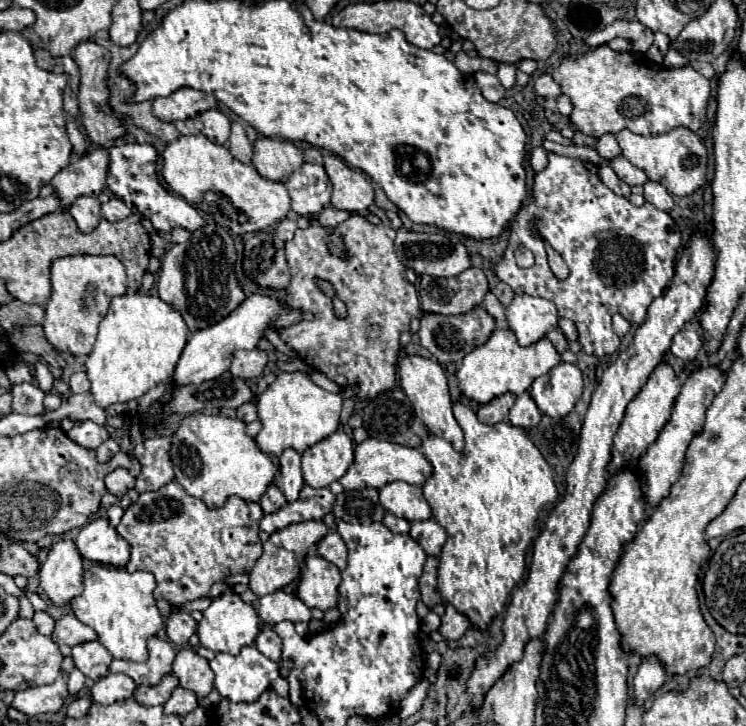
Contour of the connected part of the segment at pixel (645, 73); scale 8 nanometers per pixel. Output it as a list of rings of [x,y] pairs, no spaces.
[[[601,44],[593,50],[587,50],[583,56],[567,56],[557,68],[551,72],[553,80],[561,86],[561,92],[571,100],[573,112],[571,122],[587,136],[599,138],[607,132],[617,134],[621,130],[631,130],[633,134],[653,136],[671,132],[677,126],[685,126],[697,132],[705,122],[707,100],[711,96],[711,82],[703,78],[691,66],[683,68],[665,68],[649,62],[647,58],[639,58],[635,52],[617,52],[607,44]]]

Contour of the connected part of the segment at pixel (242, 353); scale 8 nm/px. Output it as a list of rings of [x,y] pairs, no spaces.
[[[255,348],[255,350],[237,350],[233,354],[229,372],[233,376],[237,376],[237,378],[243,378],[243,380],[255,380],[257,376],[263,374],[265,366],[267,366],[265,350],[261,350],[261,348]]]

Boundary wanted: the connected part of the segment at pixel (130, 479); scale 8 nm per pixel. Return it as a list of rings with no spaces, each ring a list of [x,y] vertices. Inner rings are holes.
[[[115,468],[113,472],[109,472],[105,476],[105,486],[111,494],[121,498],[127,490],[131,490],[135,486],[135,476],[131,476],[131,472],[127,468]]]

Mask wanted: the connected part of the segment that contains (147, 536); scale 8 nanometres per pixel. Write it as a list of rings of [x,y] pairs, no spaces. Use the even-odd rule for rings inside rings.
[[[177,480],[165,484],[157,492],[141,494],[139,500],[125,510],[117,532],[131,544],[131,558],[125,566],[127,572],[149,570],[157,582],[155,600],[167,600],[171,606],[183,606],[187,602],[207,598],[215,582],[231,574],[249,574],[263,554],[263,544],[257,536],[259,526],[249,518],[249,508],[245,500],[229,496],[223,508],[211,510],[201,500],[189,496]]]

